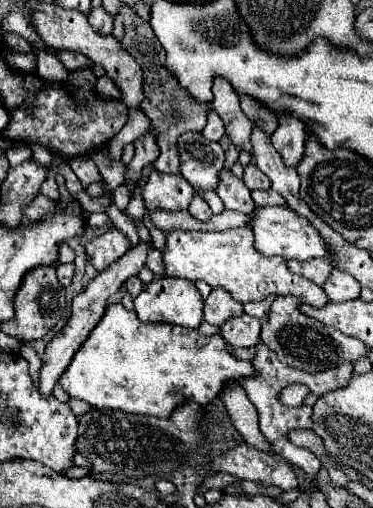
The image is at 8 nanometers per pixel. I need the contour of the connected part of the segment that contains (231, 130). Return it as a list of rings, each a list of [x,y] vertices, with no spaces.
[[[216,79],[212,91],[214,91],[212,109],[222,117],[226,135],[230,137],[230,141],[238,151],[252,153],[250,133],[254,125],[240,109],[240,99],[236,93],[232,93],[232,85],[228,85],[224,79]]]

